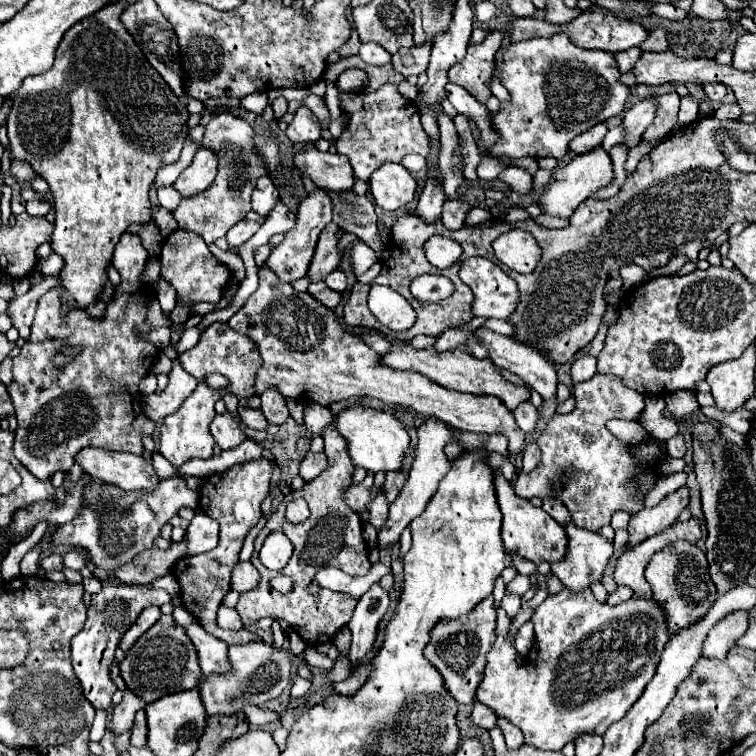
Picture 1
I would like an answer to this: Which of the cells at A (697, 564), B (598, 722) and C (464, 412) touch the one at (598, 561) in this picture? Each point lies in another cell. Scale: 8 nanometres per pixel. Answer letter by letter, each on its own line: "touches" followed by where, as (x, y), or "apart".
A: apart
B: touches (573, 590)
C: apart

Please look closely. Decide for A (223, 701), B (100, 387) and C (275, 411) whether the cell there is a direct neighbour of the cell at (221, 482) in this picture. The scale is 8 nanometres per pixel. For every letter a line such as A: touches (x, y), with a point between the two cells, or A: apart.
A: touches (239, 644)
B: apart
C: apart

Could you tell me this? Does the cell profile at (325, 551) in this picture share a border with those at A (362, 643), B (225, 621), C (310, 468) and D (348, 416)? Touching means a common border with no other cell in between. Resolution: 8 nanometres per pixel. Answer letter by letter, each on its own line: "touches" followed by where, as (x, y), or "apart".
A: touches (352, 613)
B: touches (239, 617)
C: touches (323, 470)
D: touches (347, 443)

